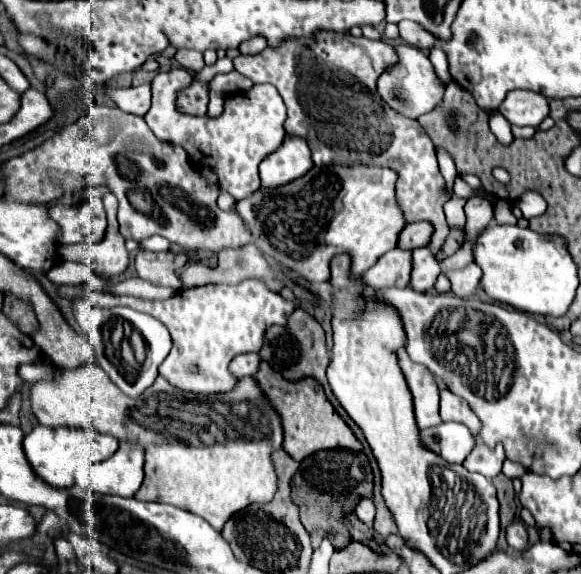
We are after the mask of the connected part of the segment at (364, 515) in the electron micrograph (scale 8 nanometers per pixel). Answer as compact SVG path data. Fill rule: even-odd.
M362 499L362 501L356 505L354 513L356 513L356 517L358 517L362 523L372 525L372 521L374 521L374 513L376 513L372 499Z

